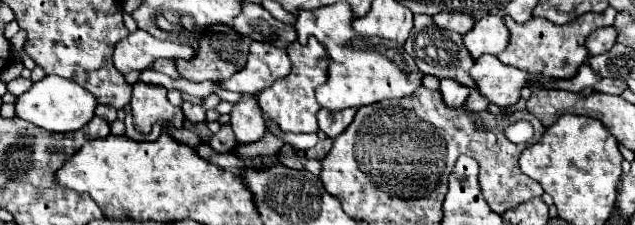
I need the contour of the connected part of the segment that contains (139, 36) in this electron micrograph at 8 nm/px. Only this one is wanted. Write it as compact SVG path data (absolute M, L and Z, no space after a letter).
M133 31L125 39L121 39L115 47L115 67L121 73L129 73L133 69L143 71L151 67L157 59L193 59L195 49L189 45L179 45L173 41L161 41L149 35L147 31Z

